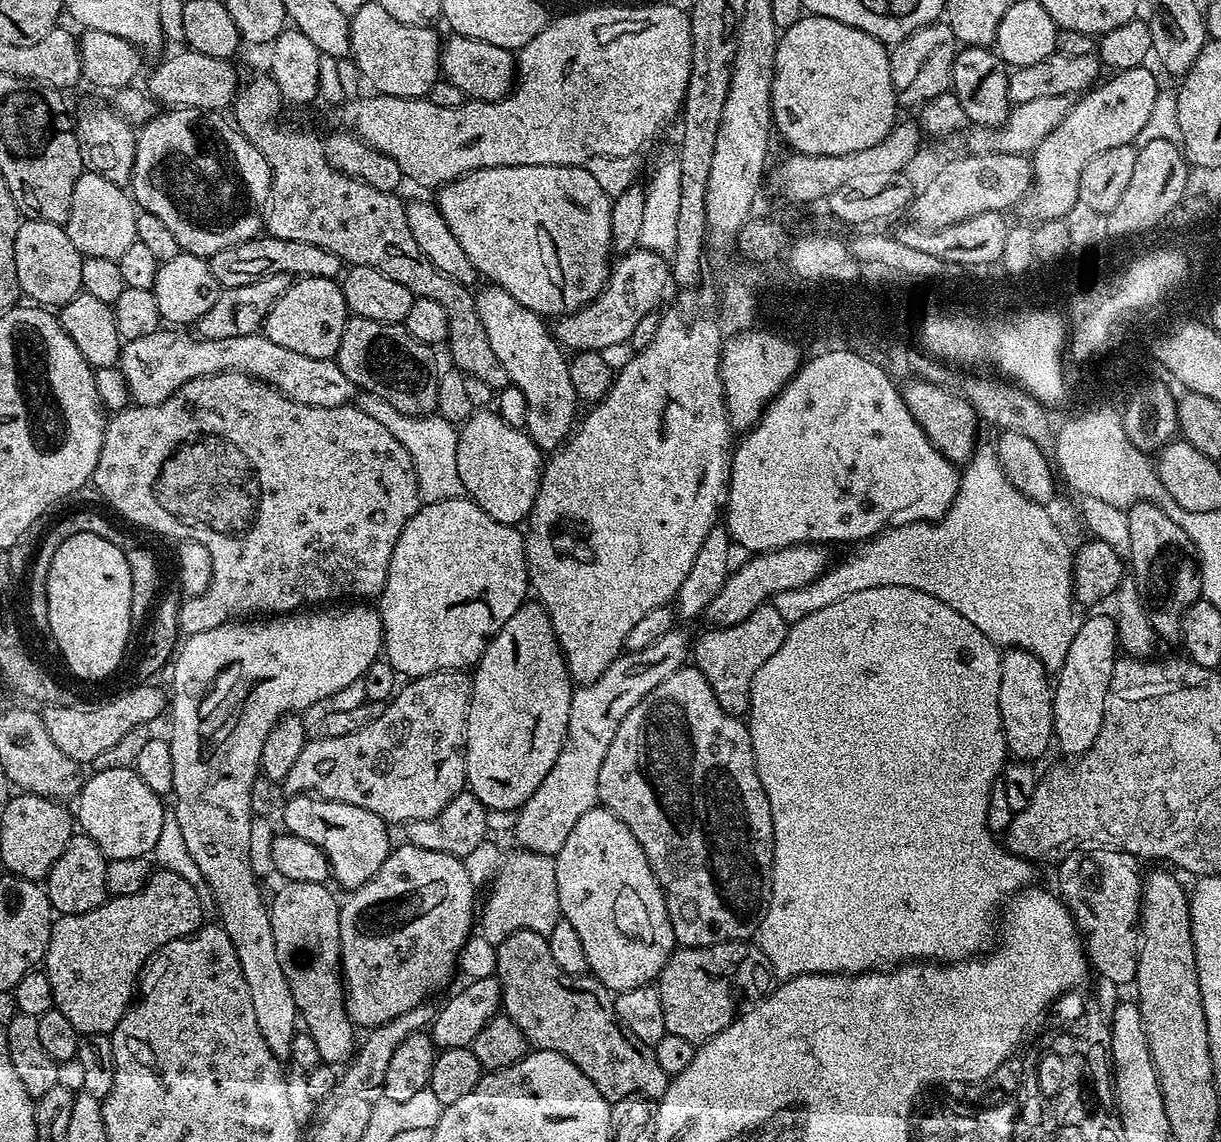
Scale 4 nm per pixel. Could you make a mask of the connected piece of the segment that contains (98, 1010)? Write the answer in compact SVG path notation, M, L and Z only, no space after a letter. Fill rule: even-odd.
M160 868L149 875L138 894L114 896L86 914L57 915L52 922L48 949L42 961L42 970L50 978L53 1005L70 1021L70 1026L83 1035L110 1034L128 1013L138 988L144 964L166 942L191 936L202 926L204 908L200 905L198 888L170 869Z

